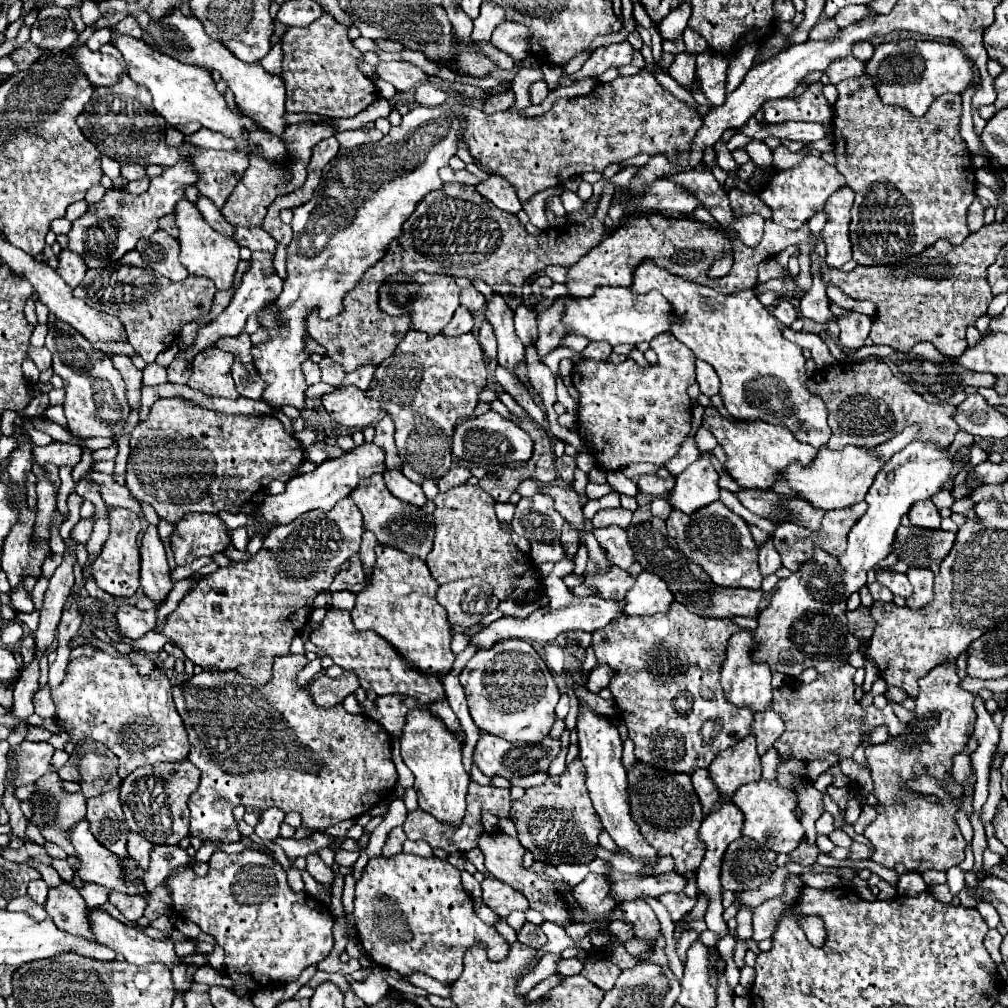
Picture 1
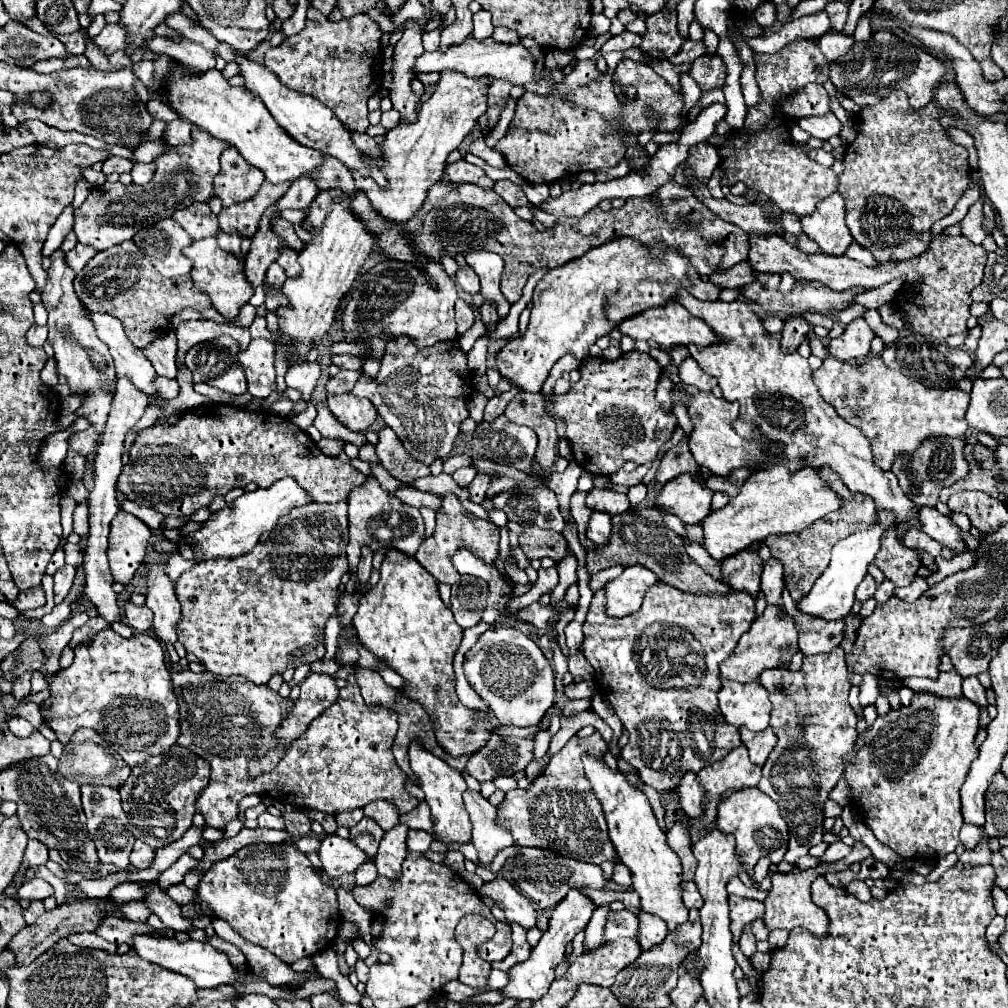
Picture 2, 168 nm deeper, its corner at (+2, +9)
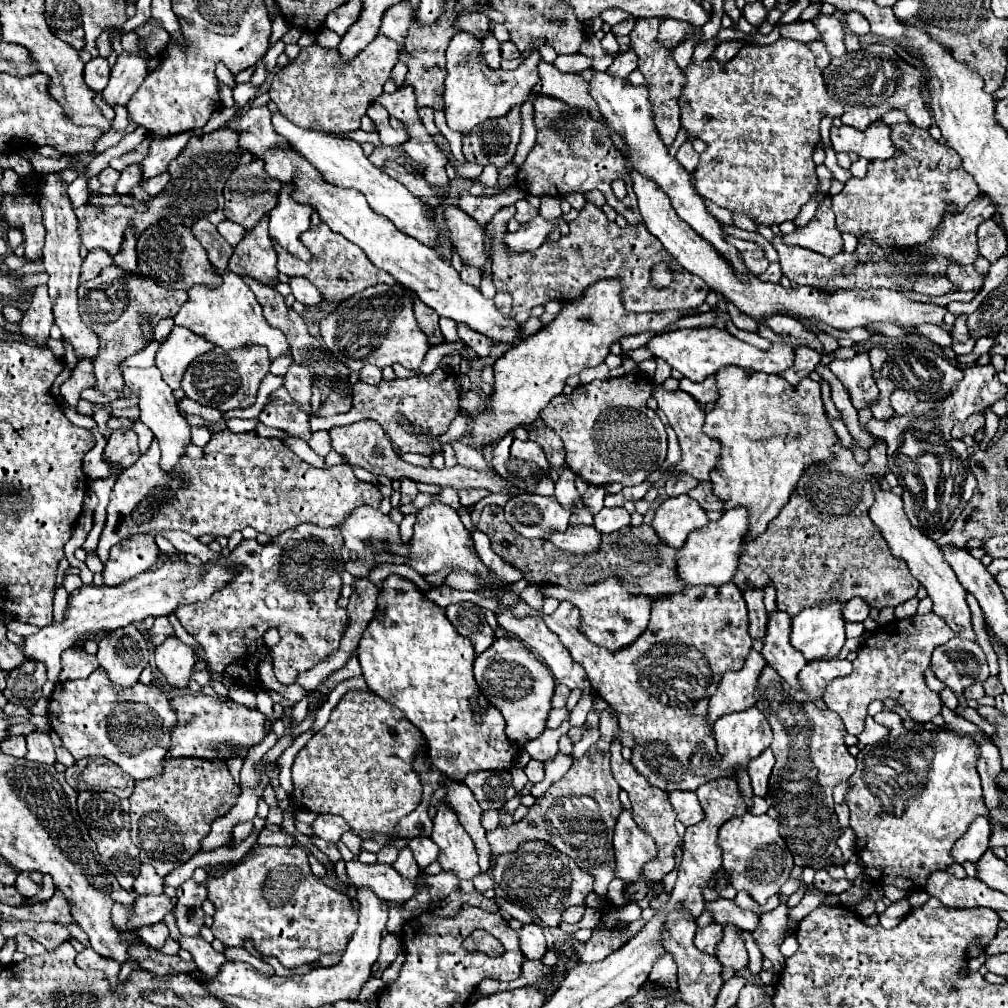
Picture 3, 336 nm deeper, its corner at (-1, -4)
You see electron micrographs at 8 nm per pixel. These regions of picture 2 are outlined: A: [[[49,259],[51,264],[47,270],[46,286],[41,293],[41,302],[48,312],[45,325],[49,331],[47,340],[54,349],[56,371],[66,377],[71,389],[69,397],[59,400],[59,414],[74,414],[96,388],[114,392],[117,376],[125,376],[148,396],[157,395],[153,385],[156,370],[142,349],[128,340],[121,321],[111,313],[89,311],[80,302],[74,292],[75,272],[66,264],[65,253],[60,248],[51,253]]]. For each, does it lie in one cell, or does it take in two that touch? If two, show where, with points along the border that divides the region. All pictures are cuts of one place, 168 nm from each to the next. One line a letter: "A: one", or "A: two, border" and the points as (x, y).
A: two, border (85, 307), (84, 314), (93, 324), (95, 334), (107, 346), (117, 375)

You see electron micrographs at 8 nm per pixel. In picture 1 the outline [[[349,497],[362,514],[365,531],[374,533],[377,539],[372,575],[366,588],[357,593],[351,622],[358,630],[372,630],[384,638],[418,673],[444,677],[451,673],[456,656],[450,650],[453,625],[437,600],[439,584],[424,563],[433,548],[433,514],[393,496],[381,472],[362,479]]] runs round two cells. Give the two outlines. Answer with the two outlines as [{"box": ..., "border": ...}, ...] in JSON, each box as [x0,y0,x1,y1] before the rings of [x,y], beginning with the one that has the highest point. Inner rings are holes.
[{"box":[349,473,435,560],"border":[[[383,473],[371,474],[370,478],[362,479],[351,490],[349,497],[362,514],[365,531],[374,533],[377,545],[390,546],[420,560],[425,560],[431,552],[435,536],[433,514],[427,514],[422,507],[402,502],[393,496],[386,487]]]},{"box":[351,545,456,677],"border":[[[376,545],[372,575],[366,588],[357,593],[351,622],[358,630],[372,630],[384,638],[418,673],[444,677],[451,673],[456,656],[450,650],[453,625],[437,600],[438,587],[424,560],[390,546]]]}]

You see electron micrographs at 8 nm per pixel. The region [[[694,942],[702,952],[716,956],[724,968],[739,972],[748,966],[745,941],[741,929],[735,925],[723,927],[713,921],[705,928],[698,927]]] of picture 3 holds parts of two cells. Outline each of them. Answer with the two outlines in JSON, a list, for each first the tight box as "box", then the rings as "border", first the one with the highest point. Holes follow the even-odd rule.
[{"box":[695,921,724,955],"border":[[[713,921],[705,928],[698,927],[695,935],[695,945],[704,953],[714,955],[716,947],[723,938],[724,927]]]},{"box":[714,925,749,972],"border":[[[726,925],[724,927],[723,938],[714,951],[724,968],[729,968],[739,972],[748,966],[749,956],[745,949],[741,929],[735,925]]]}]

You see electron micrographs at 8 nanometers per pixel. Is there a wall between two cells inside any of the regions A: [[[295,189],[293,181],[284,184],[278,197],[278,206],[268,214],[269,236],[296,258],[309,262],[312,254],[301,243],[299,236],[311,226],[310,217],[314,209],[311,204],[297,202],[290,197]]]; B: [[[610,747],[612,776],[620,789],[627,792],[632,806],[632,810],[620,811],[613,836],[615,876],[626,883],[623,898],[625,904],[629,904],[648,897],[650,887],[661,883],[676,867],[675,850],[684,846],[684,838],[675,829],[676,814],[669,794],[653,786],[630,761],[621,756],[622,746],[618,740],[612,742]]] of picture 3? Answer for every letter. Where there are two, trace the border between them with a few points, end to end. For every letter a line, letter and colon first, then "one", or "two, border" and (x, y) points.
A: one
B: two, border (632, 810), (633, 820), (654, 842), (656, 855), (641, 868), (638, 880), (626, 883)

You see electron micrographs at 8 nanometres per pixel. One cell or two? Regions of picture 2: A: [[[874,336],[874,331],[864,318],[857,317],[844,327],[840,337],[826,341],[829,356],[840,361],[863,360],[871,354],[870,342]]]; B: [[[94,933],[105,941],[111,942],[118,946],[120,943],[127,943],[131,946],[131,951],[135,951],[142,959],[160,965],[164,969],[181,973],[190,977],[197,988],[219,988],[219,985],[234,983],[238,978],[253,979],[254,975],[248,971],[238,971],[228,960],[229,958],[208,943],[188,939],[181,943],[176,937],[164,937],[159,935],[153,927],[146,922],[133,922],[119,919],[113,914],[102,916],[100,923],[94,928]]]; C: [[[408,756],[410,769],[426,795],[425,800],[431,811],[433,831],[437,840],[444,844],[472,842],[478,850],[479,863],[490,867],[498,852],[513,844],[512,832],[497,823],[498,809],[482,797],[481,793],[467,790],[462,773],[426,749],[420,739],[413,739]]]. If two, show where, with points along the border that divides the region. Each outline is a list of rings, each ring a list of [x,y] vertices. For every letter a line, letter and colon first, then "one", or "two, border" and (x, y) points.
A: one
B: two, border (159, 935), (136, 933), (131, 938), (131, 945)
C: two, border (467, 790), (462, 795), (462, 799), (468, 813), (471, 841)

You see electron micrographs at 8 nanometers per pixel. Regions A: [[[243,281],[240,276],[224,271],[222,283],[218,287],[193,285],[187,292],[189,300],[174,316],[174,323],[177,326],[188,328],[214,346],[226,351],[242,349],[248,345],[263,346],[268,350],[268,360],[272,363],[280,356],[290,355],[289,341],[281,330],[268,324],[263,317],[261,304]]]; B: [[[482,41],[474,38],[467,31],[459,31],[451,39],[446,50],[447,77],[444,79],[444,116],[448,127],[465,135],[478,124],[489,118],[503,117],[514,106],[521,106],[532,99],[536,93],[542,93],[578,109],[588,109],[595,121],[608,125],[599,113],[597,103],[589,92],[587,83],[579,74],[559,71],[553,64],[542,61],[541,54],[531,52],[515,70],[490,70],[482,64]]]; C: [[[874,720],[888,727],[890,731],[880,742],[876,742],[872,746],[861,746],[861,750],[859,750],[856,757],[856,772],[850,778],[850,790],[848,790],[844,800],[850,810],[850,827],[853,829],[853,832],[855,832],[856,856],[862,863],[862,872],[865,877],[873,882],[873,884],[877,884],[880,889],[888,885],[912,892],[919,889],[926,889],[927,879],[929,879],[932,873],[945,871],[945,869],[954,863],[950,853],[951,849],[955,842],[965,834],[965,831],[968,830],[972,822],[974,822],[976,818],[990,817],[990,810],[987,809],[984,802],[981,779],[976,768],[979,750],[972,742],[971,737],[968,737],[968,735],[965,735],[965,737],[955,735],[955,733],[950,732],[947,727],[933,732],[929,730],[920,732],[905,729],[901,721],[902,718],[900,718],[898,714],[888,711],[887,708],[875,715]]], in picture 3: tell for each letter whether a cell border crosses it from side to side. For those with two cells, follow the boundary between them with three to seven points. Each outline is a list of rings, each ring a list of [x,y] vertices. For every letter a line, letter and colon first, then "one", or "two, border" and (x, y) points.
A: one
B: two, border (541, 60), (537, 64), (539, 80), (532, 88), (535, 93)
C: one

